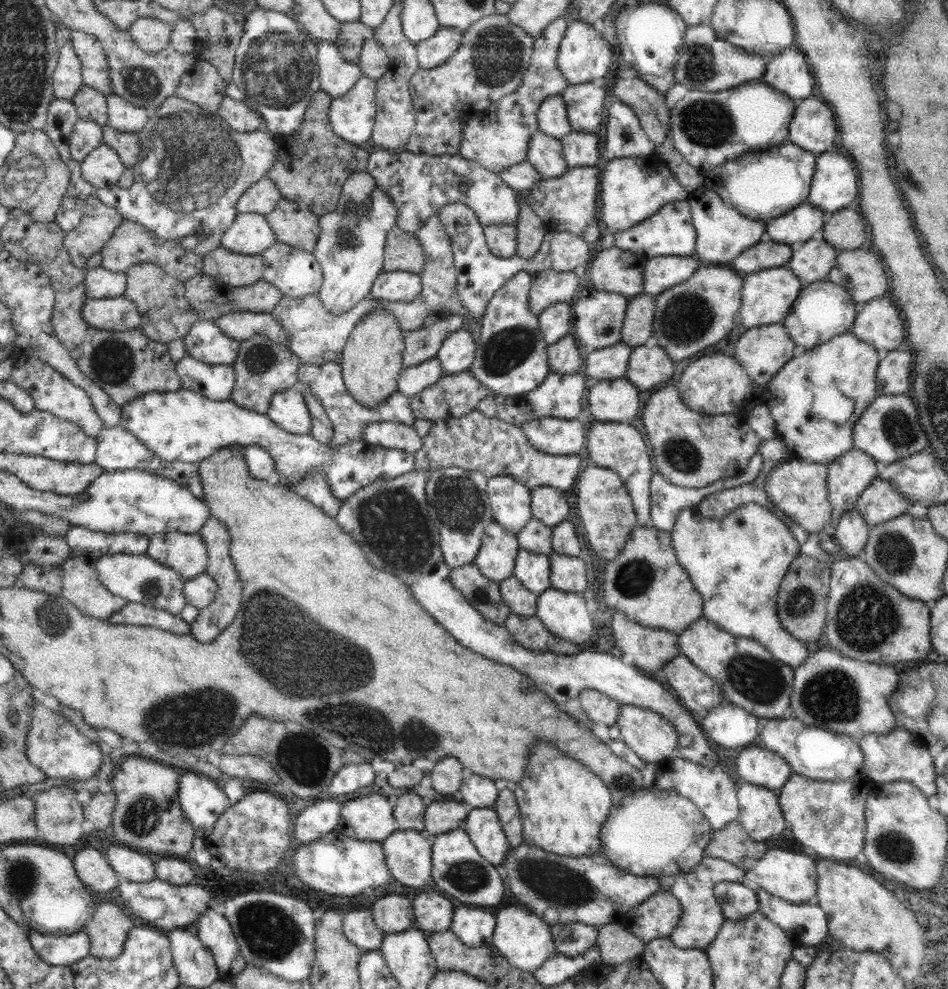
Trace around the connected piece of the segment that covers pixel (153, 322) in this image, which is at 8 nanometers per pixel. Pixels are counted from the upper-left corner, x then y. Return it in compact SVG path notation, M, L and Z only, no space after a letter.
M152 263L131 266L125 272L126 291L123 296L132 300L141 317L139 328L148 338L162 344L183 339L189 328L199 321L196 312L185 297L185 286L176 277L170 276L162 267Z

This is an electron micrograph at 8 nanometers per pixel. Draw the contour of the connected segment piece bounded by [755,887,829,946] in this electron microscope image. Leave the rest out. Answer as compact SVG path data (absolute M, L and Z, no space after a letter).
M762 887L755 893L758 911L780 926L794 944L816 946L829 935L825 910L815 902L794 904L768 893Z

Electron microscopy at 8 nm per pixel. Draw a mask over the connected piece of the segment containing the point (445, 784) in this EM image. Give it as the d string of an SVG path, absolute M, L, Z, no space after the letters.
M444 758L436 762L434 770L429 773L434 790L440 794L455 794L460 791L467 771L456 758Z

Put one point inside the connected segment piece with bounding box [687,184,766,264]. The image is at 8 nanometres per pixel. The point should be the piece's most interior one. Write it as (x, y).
(722, 233)

